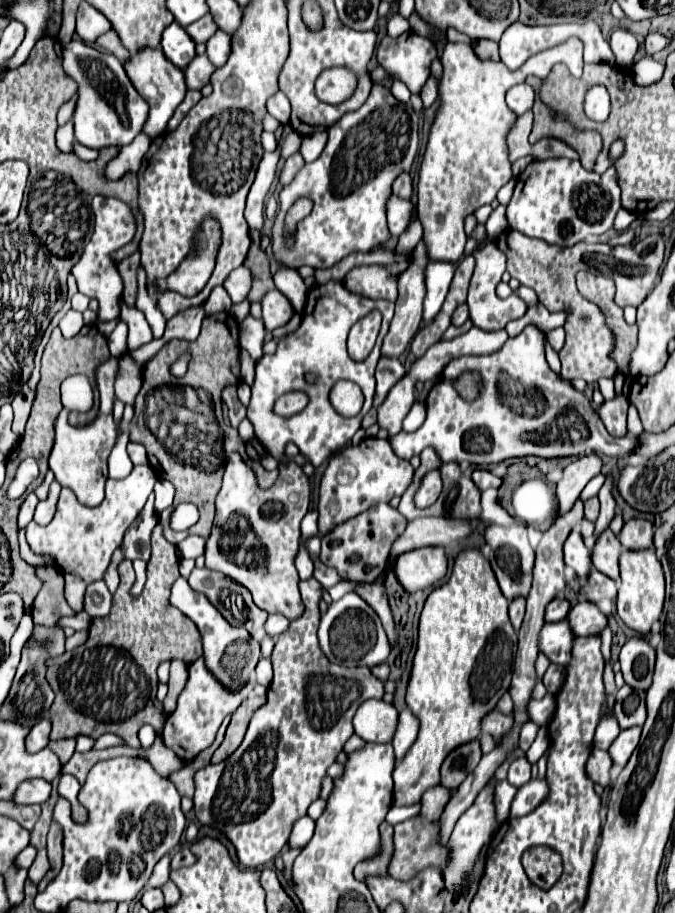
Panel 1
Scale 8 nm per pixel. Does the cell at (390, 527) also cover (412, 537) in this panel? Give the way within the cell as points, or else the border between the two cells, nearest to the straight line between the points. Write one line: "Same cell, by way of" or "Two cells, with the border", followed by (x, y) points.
Two cells, with the border (390, 563), (388, 553), (391, 551), (392, 543), (395, 542), (395, 540), (399, 538), (401, 534), (403, 534), (408, 521)

